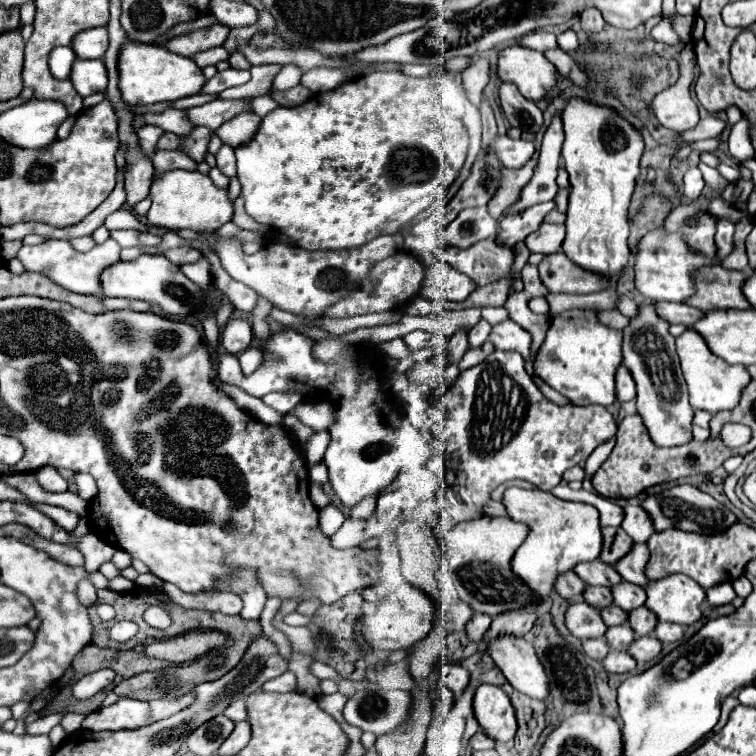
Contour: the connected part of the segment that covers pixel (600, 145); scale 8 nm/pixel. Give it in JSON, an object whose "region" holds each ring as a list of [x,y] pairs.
{"region":[[[582,98],[568,100],[562,112],[562,120],[564,120],[564,132],[566,132],[564,146],[562,146],[562,158],[570,174],[570,202],[568,202],[566,238],[564,238],[562,250],[564,254],[568,254],[570,260],[580,264],[582,268],[616,276],[622,272],[630,256],[630,248],[626,242],[630,234],[628,206],[630,206],[636,180],[640,176],[640,158],[644,152],[642,132],[636,130],[616,110],[582,100]]]}

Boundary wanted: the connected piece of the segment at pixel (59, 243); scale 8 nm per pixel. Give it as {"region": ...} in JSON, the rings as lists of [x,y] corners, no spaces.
{"region":[[[108,238],[104,244],[94,246],[90,252],[80,254],[76,252],[68,240],[46,240],[38,246],[22,246],[18,252],[18,258],[22,260],[24,268],[30,272],[40,272],[46,274],[48,278],[52,278],[56,284],[64,286],[70,292],[78,292],[78,294],[102,294],[102,286],[100,286],[100,274],[120,262],[120,246]]]}

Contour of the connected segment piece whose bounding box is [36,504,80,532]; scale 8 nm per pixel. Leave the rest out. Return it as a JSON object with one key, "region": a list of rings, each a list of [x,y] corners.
{"region":[[[36,504],[36,510],[44,512],[46,516],[50,516],[54,522],[58,522],[62,528],[66,528],[68,532],[76,530],[78,522],[80,522],[80,516],[78,514],[72,514],[68,510],[62,510],[62,508],[56,508],[56,506],[48,506],[48,504]]]}

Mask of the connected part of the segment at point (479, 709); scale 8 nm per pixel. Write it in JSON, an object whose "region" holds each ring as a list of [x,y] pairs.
{"region":[[[480,684],[476,688],[476,718],[484,734],[492,736],[496,742],[508,742],[518,730],[516,712],[508,694],[500,686]]]}

